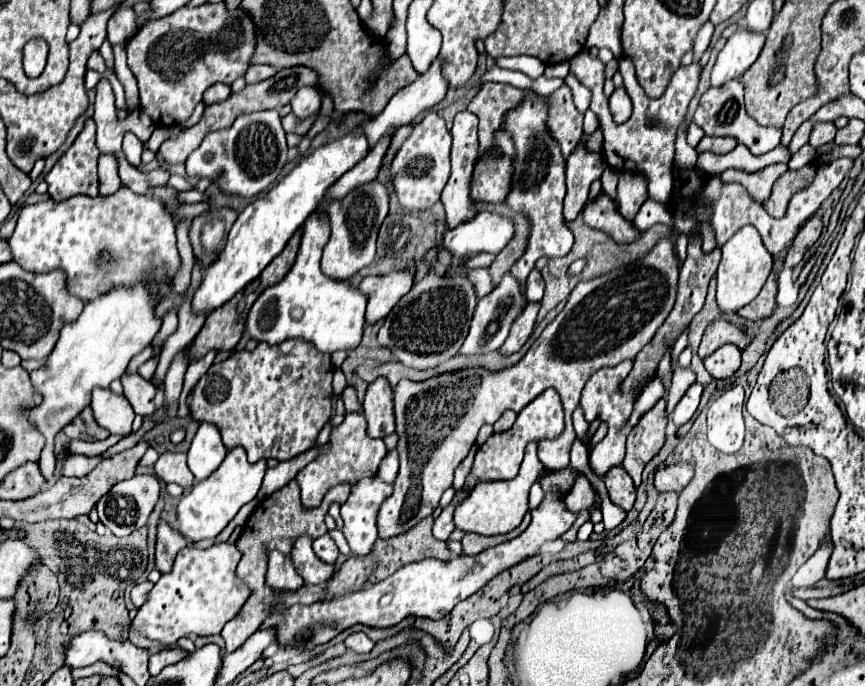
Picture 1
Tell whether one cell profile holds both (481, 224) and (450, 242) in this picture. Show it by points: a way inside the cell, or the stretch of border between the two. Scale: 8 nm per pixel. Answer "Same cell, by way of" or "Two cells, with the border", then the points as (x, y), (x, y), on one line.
Same cell, by way of (452, 244)

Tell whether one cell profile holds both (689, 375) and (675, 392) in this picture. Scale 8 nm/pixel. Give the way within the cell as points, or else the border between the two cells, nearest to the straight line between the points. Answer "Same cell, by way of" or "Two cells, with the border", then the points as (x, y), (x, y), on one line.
Same cell, by way of (679, 383)

